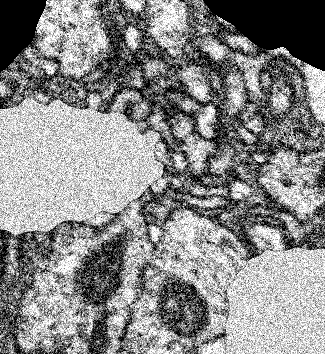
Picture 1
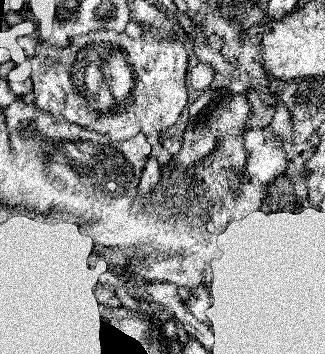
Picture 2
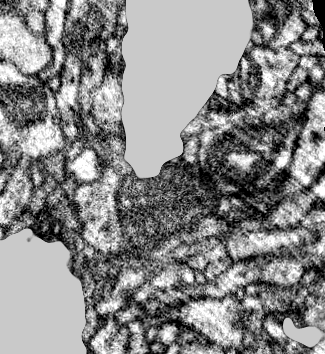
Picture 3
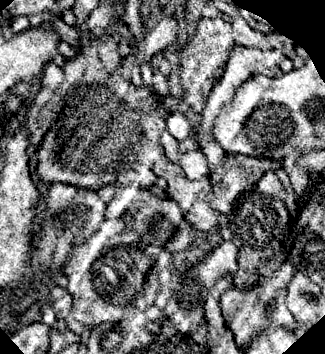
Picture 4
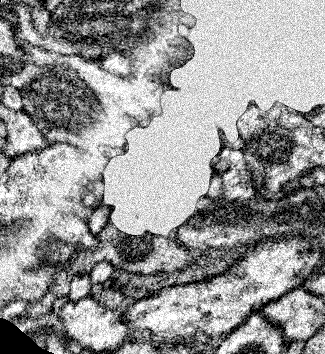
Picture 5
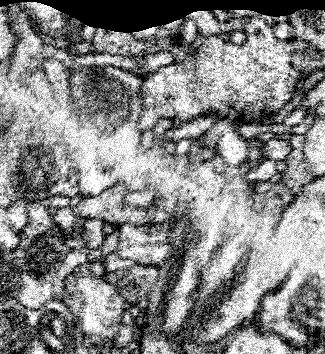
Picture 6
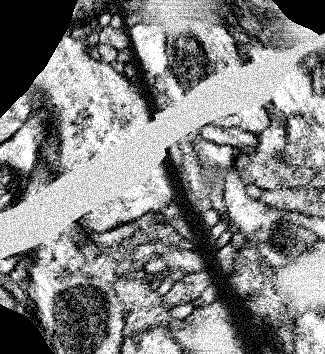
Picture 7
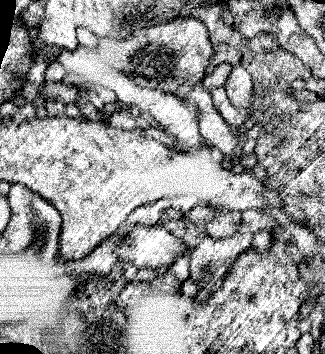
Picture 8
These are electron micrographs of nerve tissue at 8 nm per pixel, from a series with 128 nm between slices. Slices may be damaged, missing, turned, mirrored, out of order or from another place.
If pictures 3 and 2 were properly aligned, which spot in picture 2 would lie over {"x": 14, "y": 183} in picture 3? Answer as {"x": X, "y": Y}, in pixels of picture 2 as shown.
{"x": 313, "y": 175}

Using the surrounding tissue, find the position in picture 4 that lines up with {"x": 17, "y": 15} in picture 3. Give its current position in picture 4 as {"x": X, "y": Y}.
{"x": 324, "y": 196}

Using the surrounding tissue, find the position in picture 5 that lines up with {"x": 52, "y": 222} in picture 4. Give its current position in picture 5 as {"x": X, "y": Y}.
{"x": 251, "y": 228}

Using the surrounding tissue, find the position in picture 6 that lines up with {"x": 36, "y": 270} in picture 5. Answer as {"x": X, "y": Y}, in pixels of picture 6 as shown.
{"x": 283, "y": 101}

